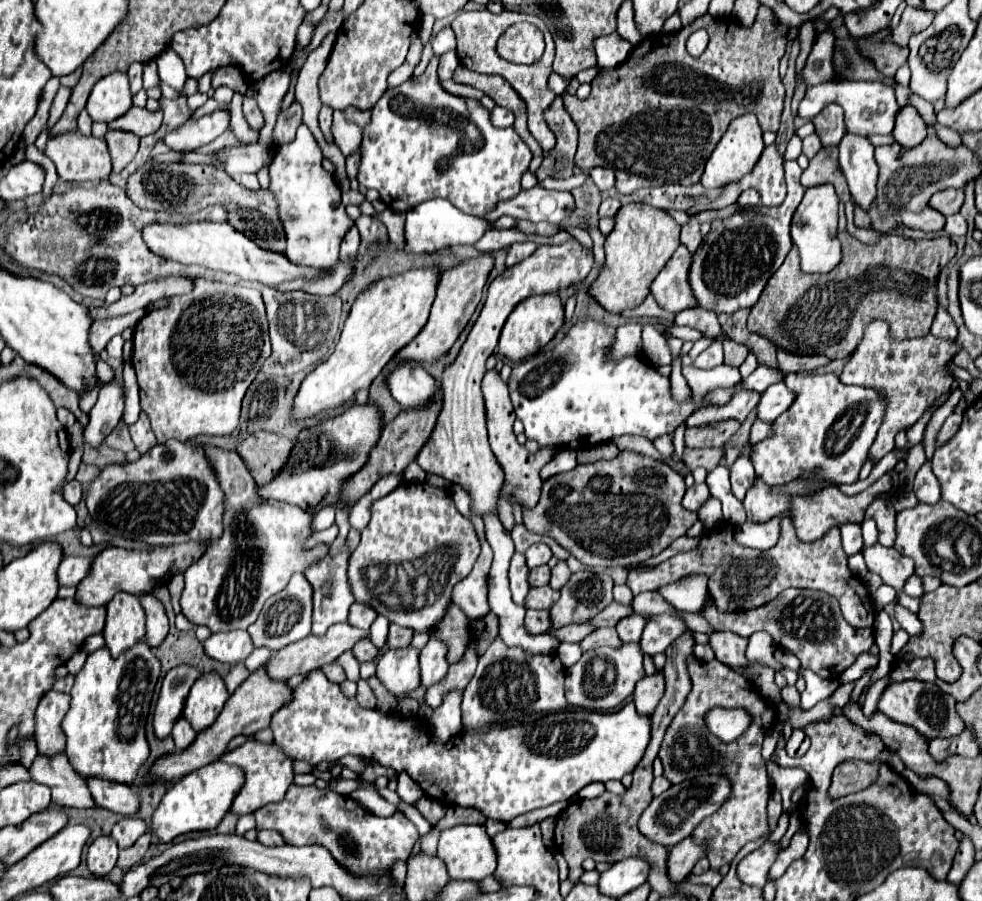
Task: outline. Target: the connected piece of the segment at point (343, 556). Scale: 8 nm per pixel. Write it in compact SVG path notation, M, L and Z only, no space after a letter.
M344 547L336 557L326 555L322 561L318 561L316 565L312 565L304 571L306 579L314 587L314 615L312 615L312 633L314 635L324 635L330 625L348 619L348 609L354 603L354 599L352 599L348 579L346 579L346 565L348 565L348 551Z

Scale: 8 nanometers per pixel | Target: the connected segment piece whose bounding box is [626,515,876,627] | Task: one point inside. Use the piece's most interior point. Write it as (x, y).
(739, 578)

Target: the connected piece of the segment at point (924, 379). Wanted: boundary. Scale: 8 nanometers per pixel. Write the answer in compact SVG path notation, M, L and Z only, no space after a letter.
M874 321L868 325L862 343L852 353L850 361L844 365L840 381L846 385L864 385L874 387L886 393L888 409L878 431L878 437L870 449L870 457L874 461L882 459L886 453L894 449L894 437L898 431L914 425L926 407L930 407L938 397L950 391L952 375L944 369L946 361L958 351L958 345L950 339L938 339L932 335L908 341L894 341L888 335L886 321Z

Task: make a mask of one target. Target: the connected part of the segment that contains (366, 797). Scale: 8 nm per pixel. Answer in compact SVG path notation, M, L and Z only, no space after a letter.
M358 775L356 781L358 781L358 789L352 791L350 797L356 799L364 809L372 811L372 813L378 815L378 817L388 817L388 815L392 815L392 813L396 811L396 807L390 805L390 803L378 793L378 787L376 787L374 781L366 781L366 779L362 779L362 775Z

